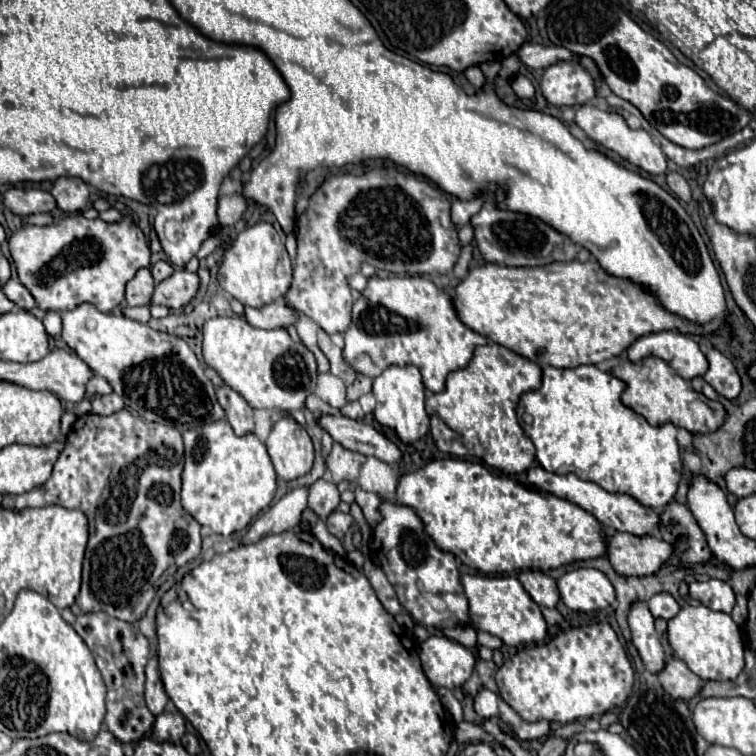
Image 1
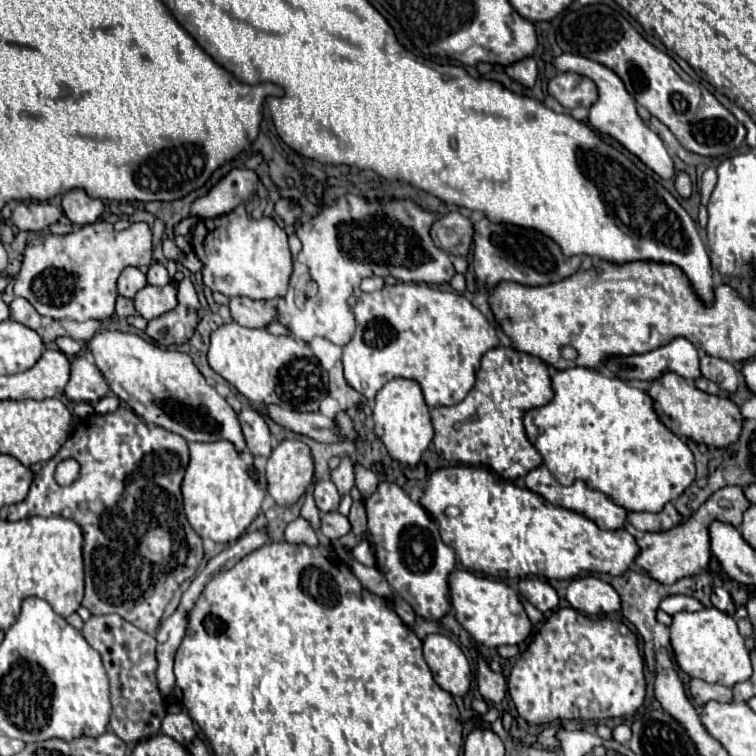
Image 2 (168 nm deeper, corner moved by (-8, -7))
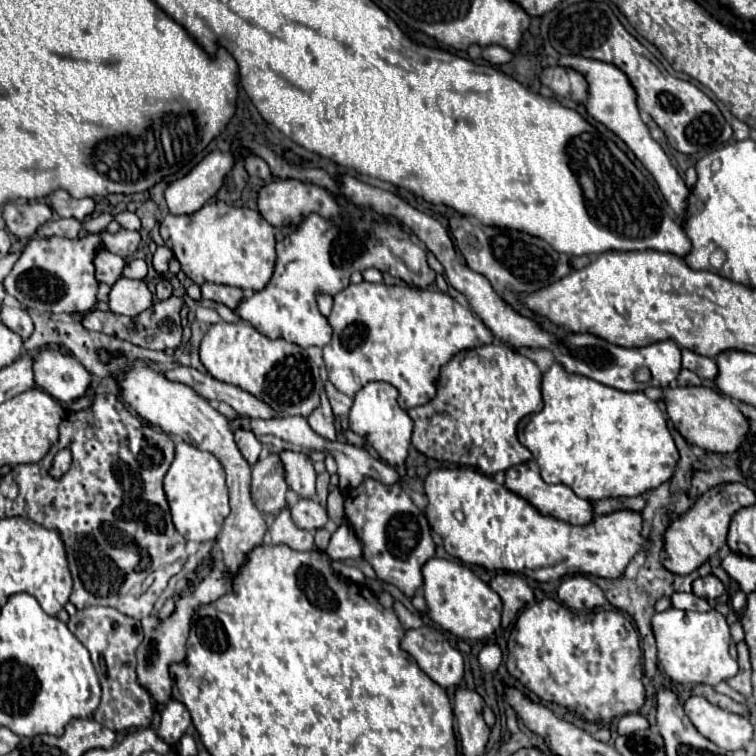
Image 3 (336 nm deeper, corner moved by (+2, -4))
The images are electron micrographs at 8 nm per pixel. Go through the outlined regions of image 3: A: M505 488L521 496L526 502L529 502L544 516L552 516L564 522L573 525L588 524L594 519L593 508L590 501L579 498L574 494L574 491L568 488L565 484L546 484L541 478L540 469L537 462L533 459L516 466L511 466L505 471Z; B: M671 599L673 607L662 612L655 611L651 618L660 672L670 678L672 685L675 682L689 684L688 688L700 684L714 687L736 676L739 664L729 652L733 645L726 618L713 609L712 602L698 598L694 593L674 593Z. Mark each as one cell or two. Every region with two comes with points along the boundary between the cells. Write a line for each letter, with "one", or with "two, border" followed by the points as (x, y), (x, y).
A: one
B: two, border (673, 607), (697, 611), (707, 611), (712, 608)

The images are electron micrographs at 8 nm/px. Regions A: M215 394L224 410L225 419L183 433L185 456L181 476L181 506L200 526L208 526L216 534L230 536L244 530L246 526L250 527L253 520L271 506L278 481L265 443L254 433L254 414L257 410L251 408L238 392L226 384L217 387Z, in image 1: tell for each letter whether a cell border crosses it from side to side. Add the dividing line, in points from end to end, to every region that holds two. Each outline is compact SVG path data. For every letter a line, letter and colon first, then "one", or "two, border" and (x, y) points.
A: two, border (226, 419), (231, 429), (238, 435), (253, 433)

